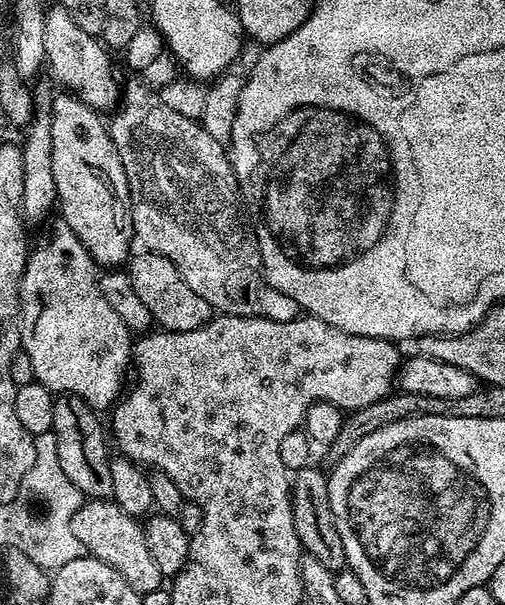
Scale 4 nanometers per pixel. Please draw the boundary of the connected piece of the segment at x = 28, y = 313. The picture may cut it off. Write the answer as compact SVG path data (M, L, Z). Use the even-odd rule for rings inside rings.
M57 222L48 240L29 251L24 272L20 275L18 323L22 351L30 354L30 366L34 366L36 375L35 383L46 386L54 394L80 396L93 410L100 410L103 404L115 405L119 401L130 372L134 336L122 318L114 314L106 298L102 298L98 265L68 224Z

